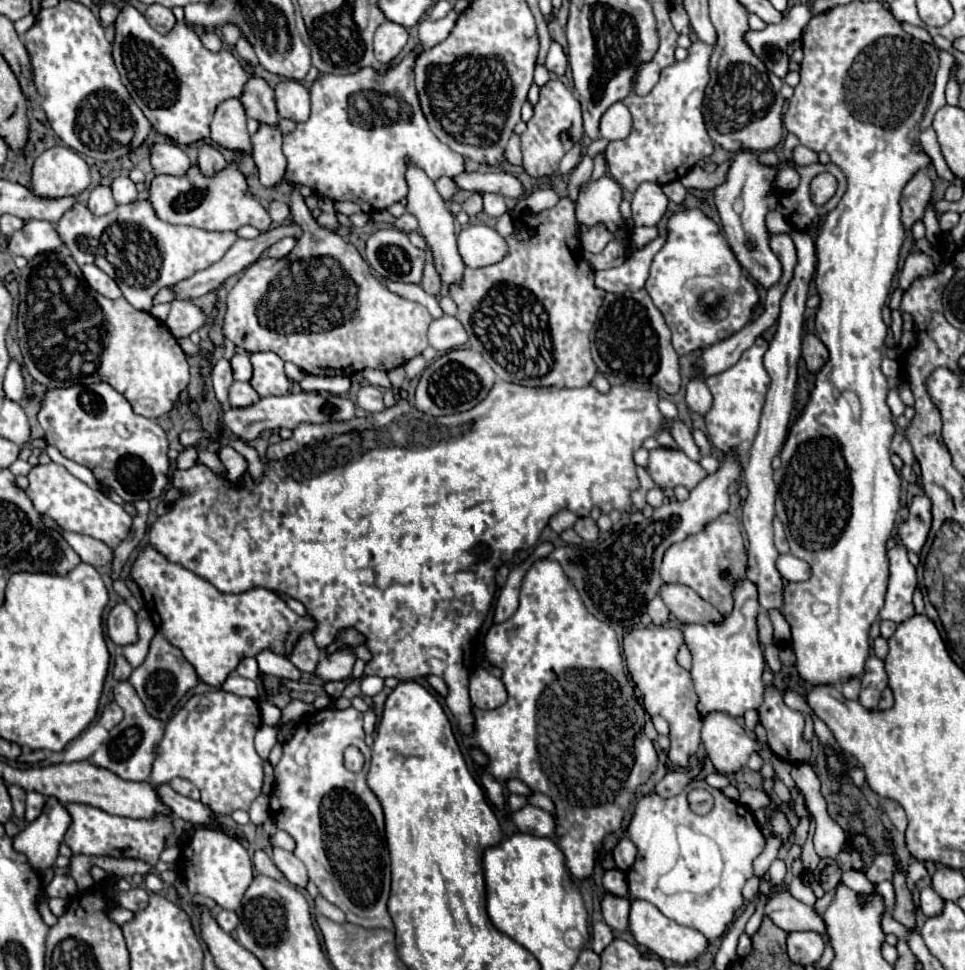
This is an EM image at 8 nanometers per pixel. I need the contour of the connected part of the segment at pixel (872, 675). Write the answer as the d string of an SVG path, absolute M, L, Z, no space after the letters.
M876 656L868 658L866 670L862 676L862 690L860 690L858 702L866 710L878 710L878 700L886 686L888 686L888 676L886 676L886 668L884 668L884 660L880 660Z

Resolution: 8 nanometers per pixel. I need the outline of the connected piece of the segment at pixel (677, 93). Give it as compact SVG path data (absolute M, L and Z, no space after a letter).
M694 40L688 48L688 58L664 68L660 80L646 96L630 94L624 100L632 114L632 132L624 140L608 142L604 158L608 170L612 170L612 178L628 192L634 192L642 182L654 182L660 186L674 182L678 180L678 166L682 178L702 158L712 154L714 144L710 144L702 118L702 100L704 88L710 80L708 64L712 50L714 48L708 48L708 44Z

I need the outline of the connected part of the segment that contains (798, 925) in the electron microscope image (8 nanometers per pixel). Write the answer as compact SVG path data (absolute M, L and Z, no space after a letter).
M782 892L768 900L764 906L764 916L768 916L776 926L786 932L794 930L814 930L824 936L826 924L820 914L814 912L812 906L806 906L790 896L790 892Z

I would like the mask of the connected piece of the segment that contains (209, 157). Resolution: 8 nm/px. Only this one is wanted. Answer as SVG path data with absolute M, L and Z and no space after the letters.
M204 144L204 146L200 148L198 168L200 168L200 172L204 172L204 176L214 176L214 174L220 172L222 168L226 168L226 160L222 158L222 154L220 154L216 148Z

